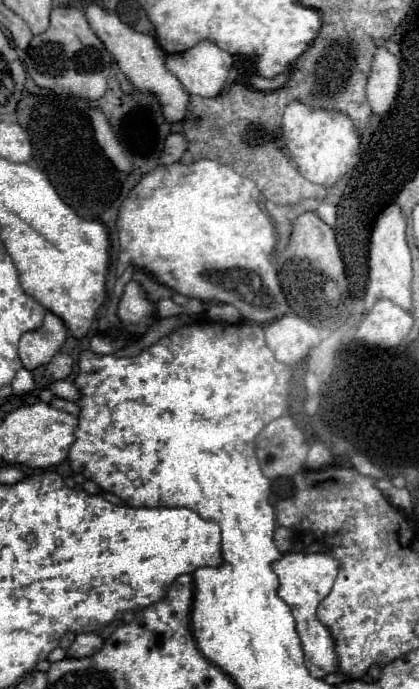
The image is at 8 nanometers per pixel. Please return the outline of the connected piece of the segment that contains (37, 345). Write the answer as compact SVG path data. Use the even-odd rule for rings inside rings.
M46 312L40 328L26 332L20 338L18 354L24 368L34 370L42 364L48 364L52 356L60 350L66 340L66 324L52 312Z

